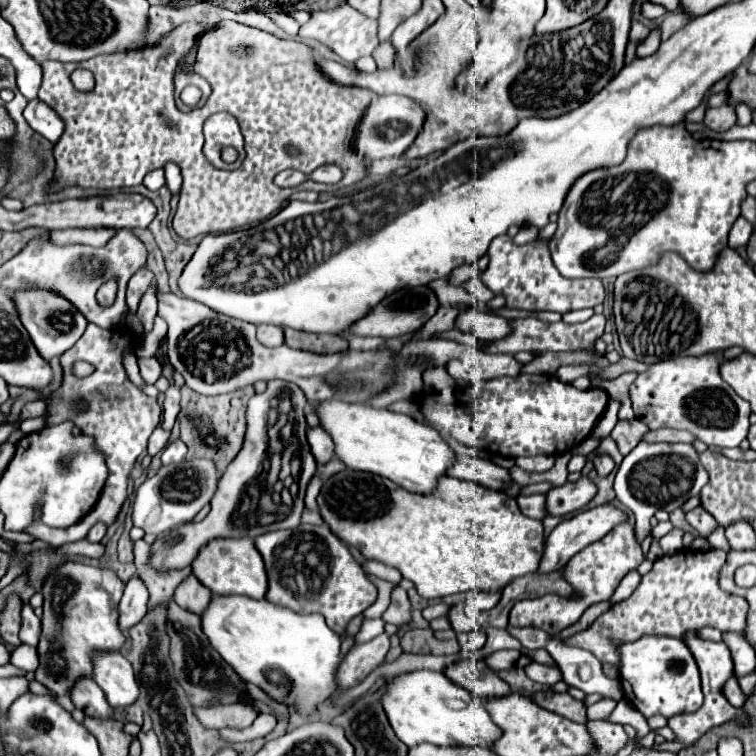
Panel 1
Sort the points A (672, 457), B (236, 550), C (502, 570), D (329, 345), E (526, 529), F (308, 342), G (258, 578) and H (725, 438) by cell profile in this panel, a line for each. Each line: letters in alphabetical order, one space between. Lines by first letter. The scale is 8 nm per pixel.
A
B G
C E
D F
H

